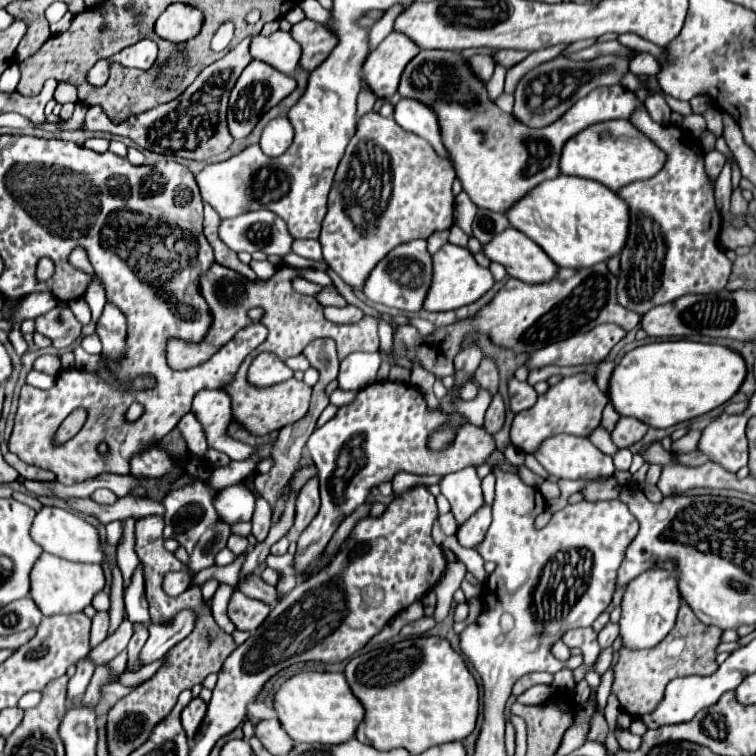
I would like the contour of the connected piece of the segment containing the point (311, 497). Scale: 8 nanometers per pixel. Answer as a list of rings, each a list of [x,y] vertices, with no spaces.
[[[318,475],[306,481],[306,485],[300,489],[296,497],[296,517],[294,517],[294,529],[302,533],[308,523],[316,517],[320,509],[320,493],[318,493]]]

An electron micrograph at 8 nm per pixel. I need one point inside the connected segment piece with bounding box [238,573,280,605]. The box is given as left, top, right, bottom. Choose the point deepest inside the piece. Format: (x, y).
(253, 586)

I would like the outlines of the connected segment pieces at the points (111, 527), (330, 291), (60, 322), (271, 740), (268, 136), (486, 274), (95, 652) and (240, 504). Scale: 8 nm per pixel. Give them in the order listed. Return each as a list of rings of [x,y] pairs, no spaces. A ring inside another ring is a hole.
[[[120,521],[108,523],[106,525],[106,543],[108,545],[118,545],[120,537],[122,537],[122,523]]]
[[[326,286],[317,296],[319,303],[323,306],[344,307],[346,300],[338,293],[335,286]]]
[[[58,301],[54,309],[36,317],[36,333],[46,335],[56,349],[70,347],[80,337],[80,321],[70,311],[68,303]]]
[[[276,717],[260,721],[256,725],[256,737],[272,755],[286,755],[294,747],[294,741],[288,737]]]
[[[276,117],[272,119],[260,139],[260,147],[266,155],[282,155],[290,145],[292,145],[292,137],[294,137],[294,129],[288,121],[288,117]]]
[[[452,243],[442,245],[442,249],[432,255],[432,265],[434,265],[432,285],[428,289],[428,297],[424,299],[426,311],[452,311],[452,309],[470,305],[478,301],[494,285],[492,273],[480,267],[468,249]]]
[[[124,621],[114,635],[106,637],[98,647],[94,647],[94,649],[90,651],[92,661],[94,661],[96,665],[104,665],[104,663],[112,661],[122,649],[126,649],[132,633],[134,633],[134,625],[132,625],[130,621]]]
[[[244,483],[222,489],[214,499],[216,511],[228,525],[234,525],[238,521],[250,521],[254,513],[254,503],[256,493]]]

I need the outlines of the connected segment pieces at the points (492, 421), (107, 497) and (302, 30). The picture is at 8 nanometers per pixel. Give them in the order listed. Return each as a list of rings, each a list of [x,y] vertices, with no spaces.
[[[496,393],[492,397],[492,403],[490,403],[490,407],[486,411],[486,419],[484,419],[484,429],[488,429],[488,433],[496,433],[496,431],[502,429],[502,425],[504,425],[504,411],[506,411],[506,407],[504,407],[502,395]]]
[[[96,489],[96,491],[90,495],[90,499],[96,501],[96,503],[102,503],[102,505],[112,505],[118,497],[116,497],[110,489]]]
[[[304,19],[296,25],[292,25],[290,35],[300,43],[302,47],[302,57],[300,57],[300,67],[306,71],[316,69],[334,49],[336,37],[330,33],[326,25],[320,25],[316,21]]]

